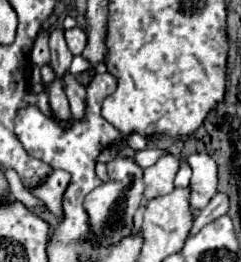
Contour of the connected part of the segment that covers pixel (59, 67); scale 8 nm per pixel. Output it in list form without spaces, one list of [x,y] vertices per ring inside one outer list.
[[[61,29],[51,31],[49,47],[51,47],[51,63],[49,65],[55,71],[57,79],[61,79],[69,71],[69,65],[71,65],[71,59],[73,59],[73,55],[67,49],[67,43],[65,43],[65,37],[63,37]]]

